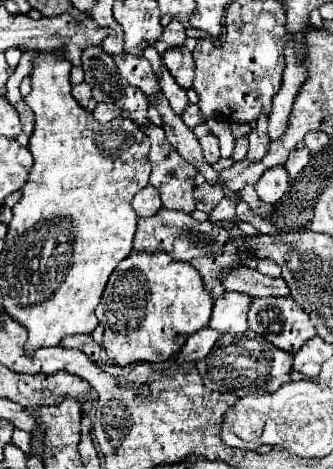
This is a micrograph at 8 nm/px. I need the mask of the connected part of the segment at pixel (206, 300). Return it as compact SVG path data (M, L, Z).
M155 251L155 253L131 253L127 261L121 261L115 267L115 273L111 273L105 293L101 297L101 303L97 307L97 319L105 327L103 333L103 347L109 355L109 359L117 365L129 365L137 361L149 361L149 363L161 363L167 361L173 353L177 353L185 339L207 327L211 317L213 299L205 293L203 281L195 269L187 263L173 261L167 253Z

